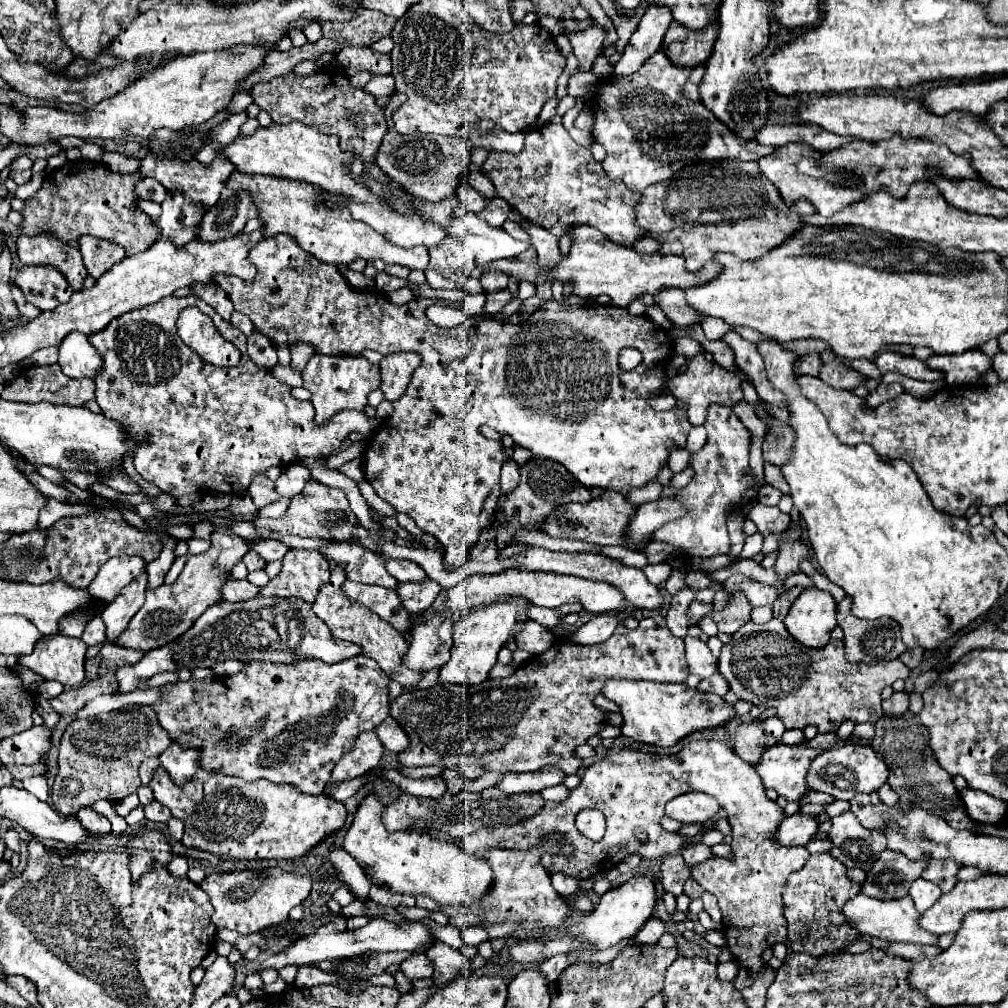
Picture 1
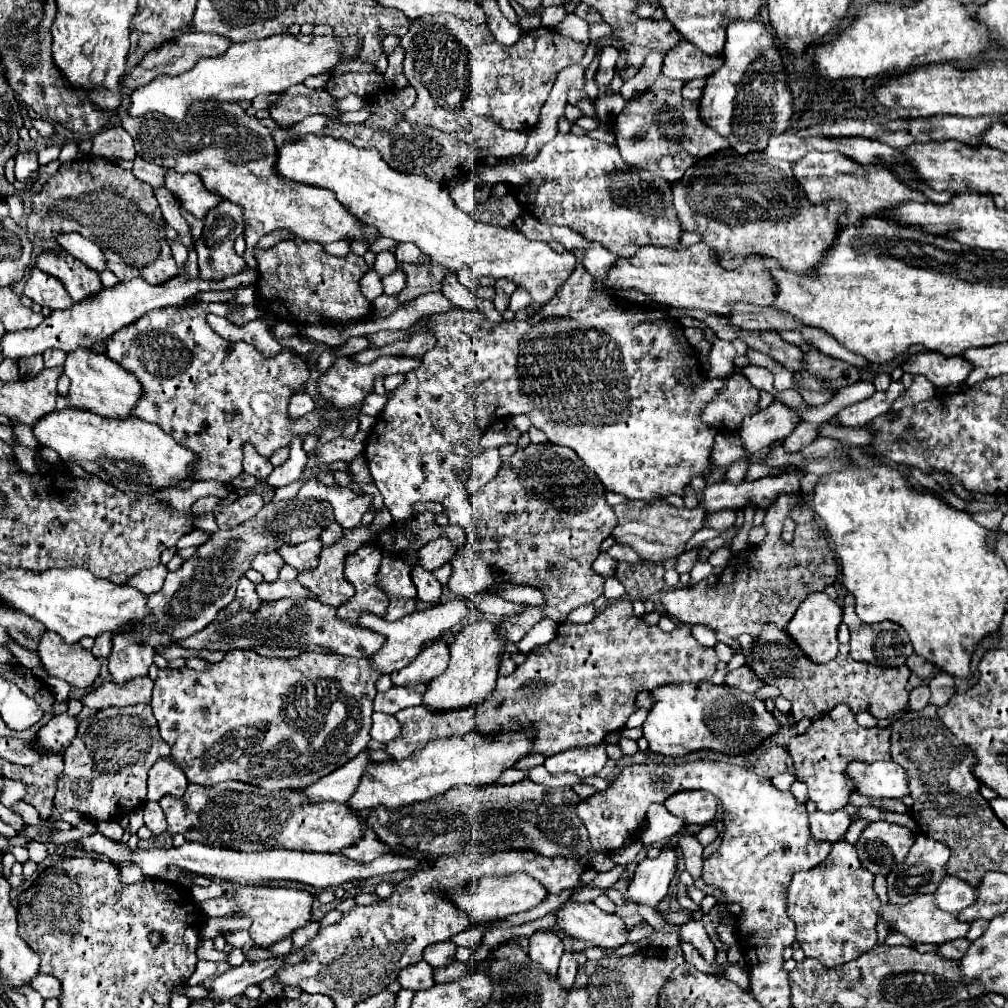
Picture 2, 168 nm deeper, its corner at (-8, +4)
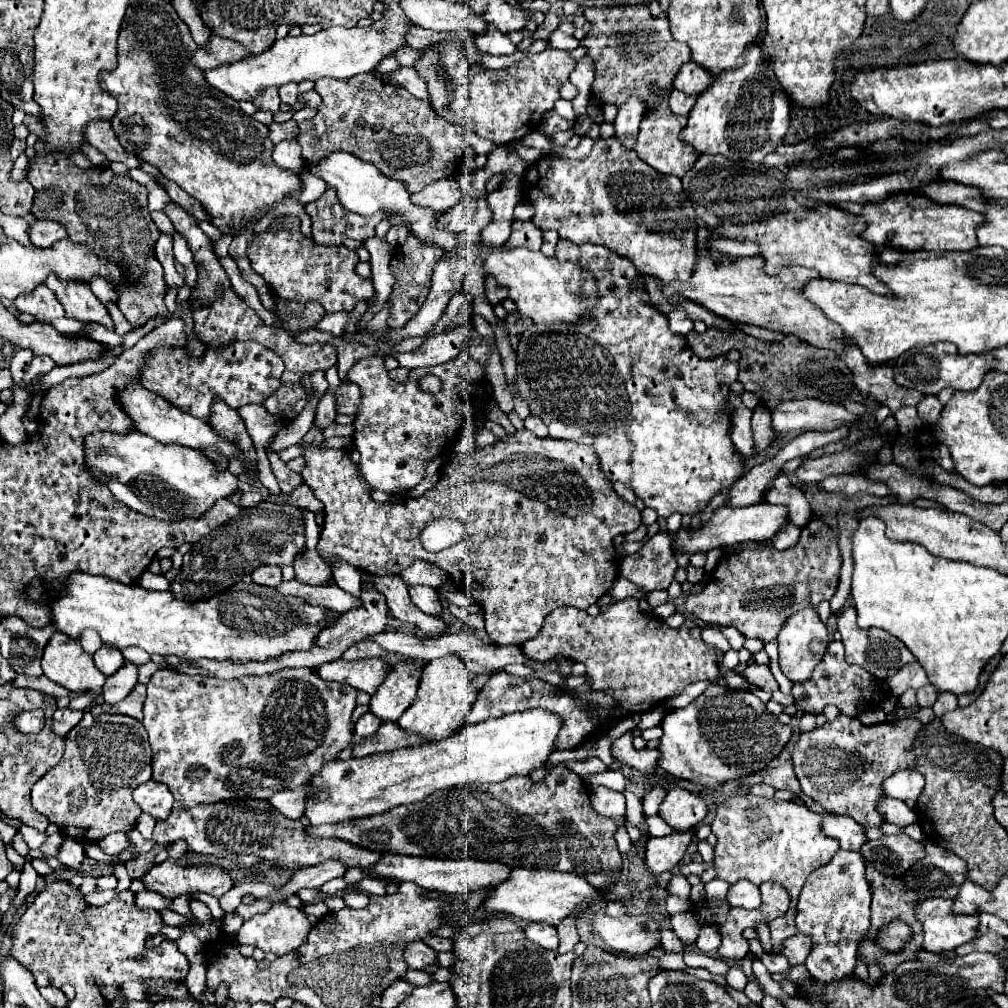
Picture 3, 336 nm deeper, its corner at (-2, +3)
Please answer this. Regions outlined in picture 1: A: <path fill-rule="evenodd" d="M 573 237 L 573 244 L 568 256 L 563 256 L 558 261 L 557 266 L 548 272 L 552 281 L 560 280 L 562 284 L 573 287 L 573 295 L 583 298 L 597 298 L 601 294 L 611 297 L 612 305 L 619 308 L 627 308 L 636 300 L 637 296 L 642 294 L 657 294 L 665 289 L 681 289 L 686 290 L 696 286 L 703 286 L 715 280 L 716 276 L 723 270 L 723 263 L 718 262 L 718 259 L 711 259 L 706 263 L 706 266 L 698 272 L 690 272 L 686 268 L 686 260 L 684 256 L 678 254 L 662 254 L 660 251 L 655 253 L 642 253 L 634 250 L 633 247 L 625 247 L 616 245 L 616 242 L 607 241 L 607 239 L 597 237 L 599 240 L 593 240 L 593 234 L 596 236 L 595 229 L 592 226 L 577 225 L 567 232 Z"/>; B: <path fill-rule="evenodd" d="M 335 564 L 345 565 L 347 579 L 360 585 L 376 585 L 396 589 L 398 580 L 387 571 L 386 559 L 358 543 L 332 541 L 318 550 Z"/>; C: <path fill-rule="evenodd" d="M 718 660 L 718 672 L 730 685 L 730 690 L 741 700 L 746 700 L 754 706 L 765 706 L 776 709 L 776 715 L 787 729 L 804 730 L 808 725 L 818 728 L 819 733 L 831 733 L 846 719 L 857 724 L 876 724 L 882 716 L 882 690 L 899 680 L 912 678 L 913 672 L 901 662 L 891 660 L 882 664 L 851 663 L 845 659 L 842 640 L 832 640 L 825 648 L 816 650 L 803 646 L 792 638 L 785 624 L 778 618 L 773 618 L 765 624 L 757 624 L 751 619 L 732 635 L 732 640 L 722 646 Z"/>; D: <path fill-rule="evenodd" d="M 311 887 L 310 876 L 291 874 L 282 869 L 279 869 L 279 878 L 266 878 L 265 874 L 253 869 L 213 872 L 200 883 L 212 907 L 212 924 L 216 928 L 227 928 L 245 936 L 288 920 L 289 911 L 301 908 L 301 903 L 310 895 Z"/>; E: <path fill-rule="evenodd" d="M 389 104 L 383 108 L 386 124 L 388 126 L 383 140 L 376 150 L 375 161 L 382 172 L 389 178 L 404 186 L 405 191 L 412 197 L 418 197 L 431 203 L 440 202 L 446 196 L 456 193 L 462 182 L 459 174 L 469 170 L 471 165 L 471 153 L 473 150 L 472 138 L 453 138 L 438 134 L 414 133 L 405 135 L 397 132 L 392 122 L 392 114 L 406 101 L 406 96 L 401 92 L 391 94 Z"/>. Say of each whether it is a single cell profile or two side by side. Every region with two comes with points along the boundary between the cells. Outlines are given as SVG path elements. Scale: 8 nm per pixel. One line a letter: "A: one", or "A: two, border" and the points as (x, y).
A: one
B: one
C: one
D: one
E: one

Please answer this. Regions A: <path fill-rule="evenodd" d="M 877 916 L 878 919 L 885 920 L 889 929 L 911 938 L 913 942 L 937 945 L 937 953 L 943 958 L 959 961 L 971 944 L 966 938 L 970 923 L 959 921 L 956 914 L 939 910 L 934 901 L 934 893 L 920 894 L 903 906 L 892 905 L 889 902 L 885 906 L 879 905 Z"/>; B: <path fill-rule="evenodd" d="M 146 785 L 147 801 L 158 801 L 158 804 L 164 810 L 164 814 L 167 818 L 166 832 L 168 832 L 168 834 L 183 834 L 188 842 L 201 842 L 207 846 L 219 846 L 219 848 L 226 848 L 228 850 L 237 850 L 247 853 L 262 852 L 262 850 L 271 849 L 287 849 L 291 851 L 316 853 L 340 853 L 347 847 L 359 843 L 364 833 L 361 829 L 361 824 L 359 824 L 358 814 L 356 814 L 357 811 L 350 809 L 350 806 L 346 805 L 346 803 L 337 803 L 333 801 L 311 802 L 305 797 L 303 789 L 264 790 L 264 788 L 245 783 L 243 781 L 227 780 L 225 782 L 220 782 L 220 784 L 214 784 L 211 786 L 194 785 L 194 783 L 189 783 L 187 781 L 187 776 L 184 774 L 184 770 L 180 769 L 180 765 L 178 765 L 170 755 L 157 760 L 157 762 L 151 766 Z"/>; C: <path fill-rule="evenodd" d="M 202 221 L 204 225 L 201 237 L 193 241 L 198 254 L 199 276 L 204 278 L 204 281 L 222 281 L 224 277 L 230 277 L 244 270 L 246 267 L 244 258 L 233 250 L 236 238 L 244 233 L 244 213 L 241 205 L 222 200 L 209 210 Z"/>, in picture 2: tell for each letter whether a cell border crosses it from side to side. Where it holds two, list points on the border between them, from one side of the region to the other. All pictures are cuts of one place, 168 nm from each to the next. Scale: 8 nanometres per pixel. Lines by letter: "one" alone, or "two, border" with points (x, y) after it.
A: two, border (965, 937), (951, 939), (937, 945)
B: two, border (190, 783), (181, 795), (166, 795), (157, 800)
C: one

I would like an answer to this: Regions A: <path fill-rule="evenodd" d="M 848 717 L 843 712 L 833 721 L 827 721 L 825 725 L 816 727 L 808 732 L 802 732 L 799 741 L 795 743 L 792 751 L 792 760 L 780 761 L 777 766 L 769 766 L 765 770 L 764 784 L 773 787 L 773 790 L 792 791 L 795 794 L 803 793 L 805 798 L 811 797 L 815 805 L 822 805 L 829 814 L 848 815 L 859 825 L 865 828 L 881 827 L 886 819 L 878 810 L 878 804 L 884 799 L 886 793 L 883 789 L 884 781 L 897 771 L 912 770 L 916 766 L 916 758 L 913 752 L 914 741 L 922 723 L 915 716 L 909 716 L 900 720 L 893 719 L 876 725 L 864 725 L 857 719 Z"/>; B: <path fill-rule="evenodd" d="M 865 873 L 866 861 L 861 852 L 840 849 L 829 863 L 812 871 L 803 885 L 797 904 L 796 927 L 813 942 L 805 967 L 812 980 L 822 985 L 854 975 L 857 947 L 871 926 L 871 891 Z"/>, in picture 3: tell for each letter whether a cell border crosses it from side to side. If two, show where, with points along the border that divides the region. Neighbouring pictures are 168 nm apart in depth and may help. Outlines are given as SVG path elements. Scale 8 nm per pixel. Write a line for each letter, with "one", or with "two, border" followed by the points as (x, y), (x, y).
A: two, border (791, 761), (796, 777), (802, 792)
B: one

